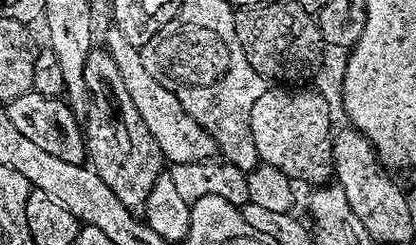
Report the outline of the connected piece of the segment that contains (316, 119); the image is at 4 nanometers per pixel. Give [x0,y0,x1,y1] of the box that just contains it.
[249,86,334,188]

